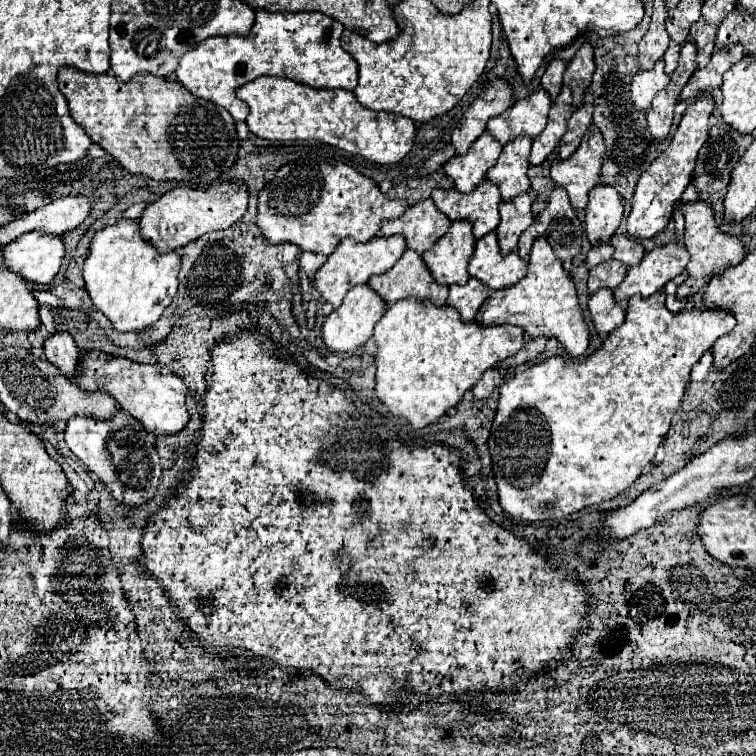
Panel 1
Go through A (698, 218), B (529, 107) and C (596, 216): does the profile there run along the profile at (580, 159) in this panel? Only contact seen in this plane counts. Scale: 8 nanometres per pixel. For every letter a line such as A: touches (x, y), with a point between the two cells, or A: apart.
A: apart
B: apart
C: touches (588, 195)

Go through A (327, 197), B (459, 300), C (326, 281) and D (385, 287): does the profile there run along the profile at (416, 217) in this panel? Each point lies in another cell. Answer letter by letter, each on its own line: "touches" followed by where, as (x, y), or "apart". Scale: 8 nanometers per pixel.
A: touches (391, 219)
B: apart
C: touches (393, 235)
D: touches (414, 250)

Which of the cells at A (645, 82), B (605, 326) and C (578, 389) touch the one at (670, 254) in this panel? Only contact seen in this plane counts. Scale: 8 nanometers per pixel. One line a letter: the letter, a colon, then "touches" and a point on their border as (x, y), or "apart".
A: apart
B: touches (616, 300)
C: touches (643, 296)

